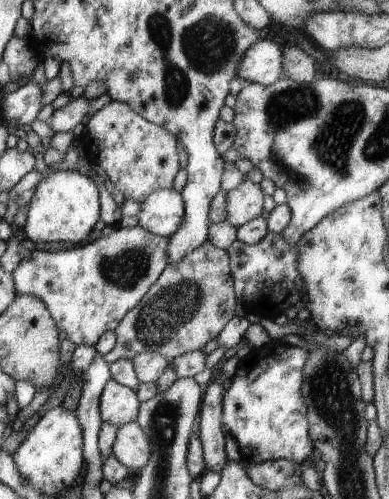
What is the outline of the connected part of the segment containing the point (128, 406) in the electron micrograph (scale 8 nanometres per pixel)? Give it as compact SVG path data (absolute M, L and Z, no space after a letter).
M111 378L99 400L100 416L104 424L119 427L136 421L140 405L136 390Z

